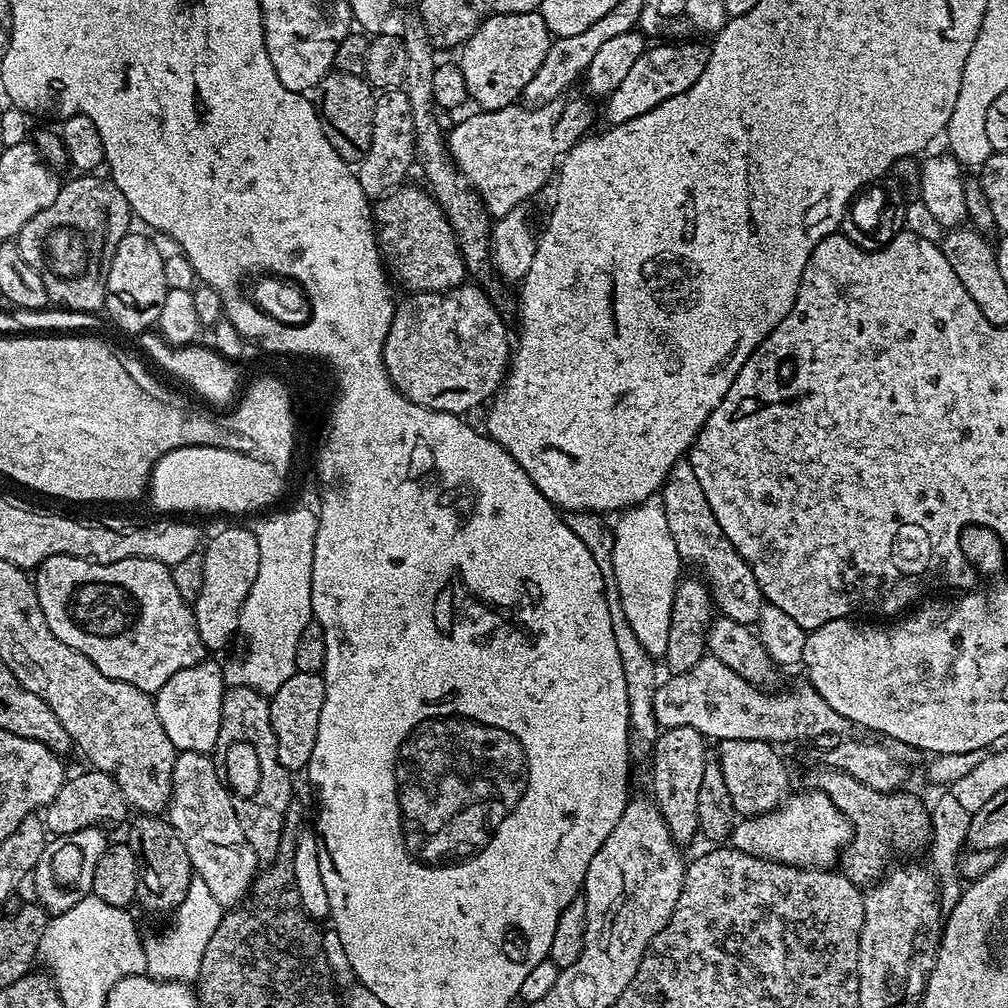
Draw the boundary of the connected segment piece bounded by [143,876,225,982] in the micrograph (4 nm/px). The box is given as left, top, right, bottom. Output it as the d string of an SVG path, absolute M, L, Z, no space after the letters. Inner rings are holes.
M193 877L186 898L176 908L171 917L170 926L162 934L148 935L143 939L146 954L146 974L156 980L178 980L190 982L200 975L202 955L211 935L218 928L218 923L225 914L225 909L214 894L207 889L199 877Z

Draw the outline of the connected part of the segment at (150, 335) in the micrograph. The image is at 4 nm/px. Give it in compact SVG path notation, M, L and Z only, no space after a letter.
M156 330L139 333L136 340L138 340L139 348L160 369L178 381L186 384L200 397L212 403L209 405L222 408L231 405L237 399L242 388L242 383L240 384L240 374L235 367L237 365L233 361L223 357L223 355L213 347L209 345L206 345L207 347L202 346L203 344L199 343L179 346L171 345L164 339L159 331Z

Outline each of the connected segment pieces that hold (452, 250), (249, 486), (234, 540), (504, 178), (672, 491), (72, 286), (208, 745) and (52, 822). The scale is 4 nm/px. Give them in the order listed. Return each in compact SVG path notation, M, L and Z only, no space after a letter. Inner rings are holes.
M401 186L374 204L376 242L387 271L413 292L449 292L466 280L464 259L448 216L423 187Z
M192 445L168 451L158 460L149 476L149 498L154 509L166 514L184 514L196 511L248 514L277 503L282 496L278 493L278 478L268 466L258 464L244 453Z
M251 527L248 528L224 528L212 541L209 542L208 548L203 549L204 553L204 565L206 566L206 571L202 577L202 594L198 594L198 598L194 602L194 611L196 614L196 625L198 626L198 634L202 638L205 649L209 653L220 652L228 643L232 640L232 635L237 635L240 626L240 611L242 606L246 602L246 594L250 594L250 586L254 586L254 578L258 578L258 538L256 537L255 531Z
M565 94L539 106L513 106L493 112L476 110L473 116L447 129L448 155L480 197L489 217L505 216L528 202L524 200L553 179L565 154L589 131L592 108L582 97L572 95Z
M686 460L676 463L671 468L660 495L663 498L666 522L669 523L680 559L683 563L694 564L701 570L700 574L709 587L715 609L736 622L749 626L757 623L764 605L761 588L749 564L726 538L722 526L718 525L718 520L706 500L706 494L702 494L702 486L695 477L692 464Z
M76 174L73 177L69 184L68 181L61 183L58 198L54 198L54 202L50 202L50 206L46 206L46 210L38 210L38 214L34 214L34 218L30 218L30 222L26 222L26 226L22 226L22 230L14 237L14 242L18 246L22 258L26 258L26 263L34 266L34 270L38 270L38 278L42 278L42 286L46 286L46 294L53 305L70 311L99 313L104 308L104 295L108 289L108 267L114 258L114 250L118 250L118 242L122 242L122 238L127 236L133 227L134 217L132 207L126 202L126 194L122 194L122 190L118 190L118 186L111 178L104 177L103 180L100 174Z
M205 658L199 664L190 666L186 670L178 670L178 674L174 674L174 678L170 678L170 682L166 682L166 686L162 686L154 693L158 722L162 722L162 730L166 730L166 738L170 738L177 753L202 752L208 754L215 749L218 742L222 722L222 702L226 691L226 683L224 684L226 672L223 672L211 659Z
M95 770L87 771L80 772L77 776L69 775L58 790L58 794L54 794L47 808L43 809L44 826L52 836L65 836L74 834L74 830L120 824L124 819L125 821L129 819L130 805L122 794L122 786L118 786L118 782L110 778L110 774Z

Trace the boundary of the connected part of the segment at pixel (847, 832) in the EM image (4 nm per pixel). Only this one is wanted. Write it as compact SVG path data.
M813 788L807 791L791 793L774 811L763 812L761 815L745 817L737 821L731 836L740 836L740 840L730 840L731 847L742 850L743 853L766 857L767 860L780 861L786 865L831 869L837 863L840 851L852 839L852 826L826 794Z

